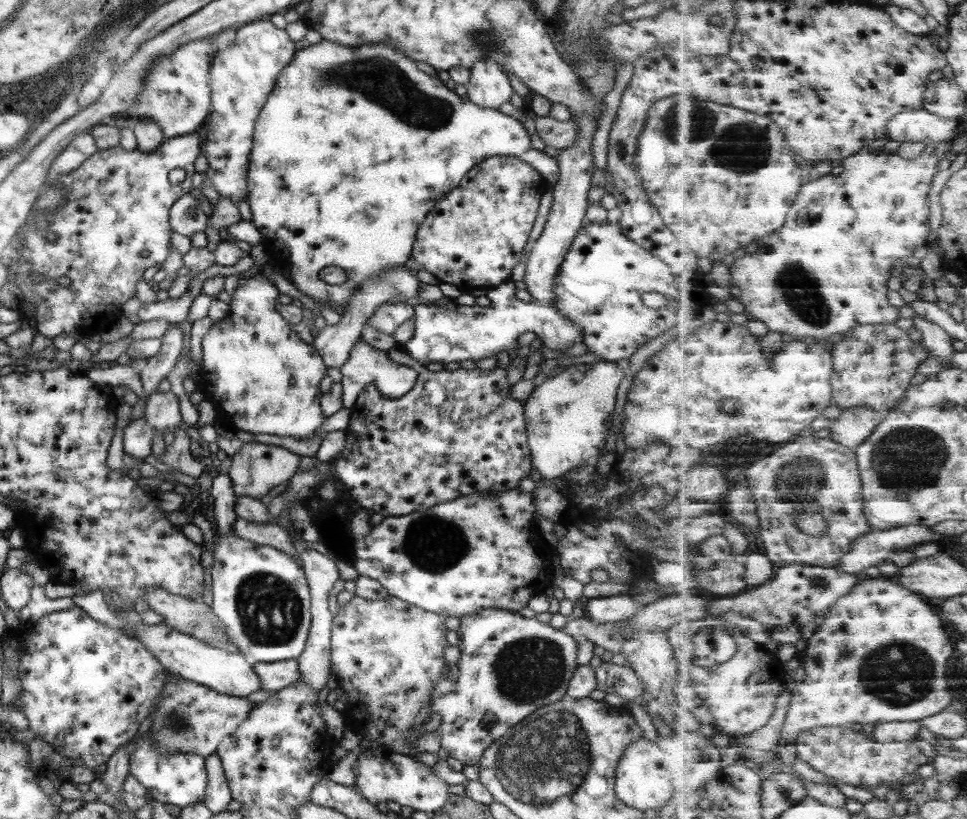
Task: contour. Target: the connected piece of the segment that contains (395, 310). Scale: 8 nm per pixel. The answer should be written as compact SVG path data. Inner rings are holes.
M406 302L383 303L374 309L373 314L365 323L377 332L392 336L400 324L403 324L409 317L413 317L413 313L414 308Z

